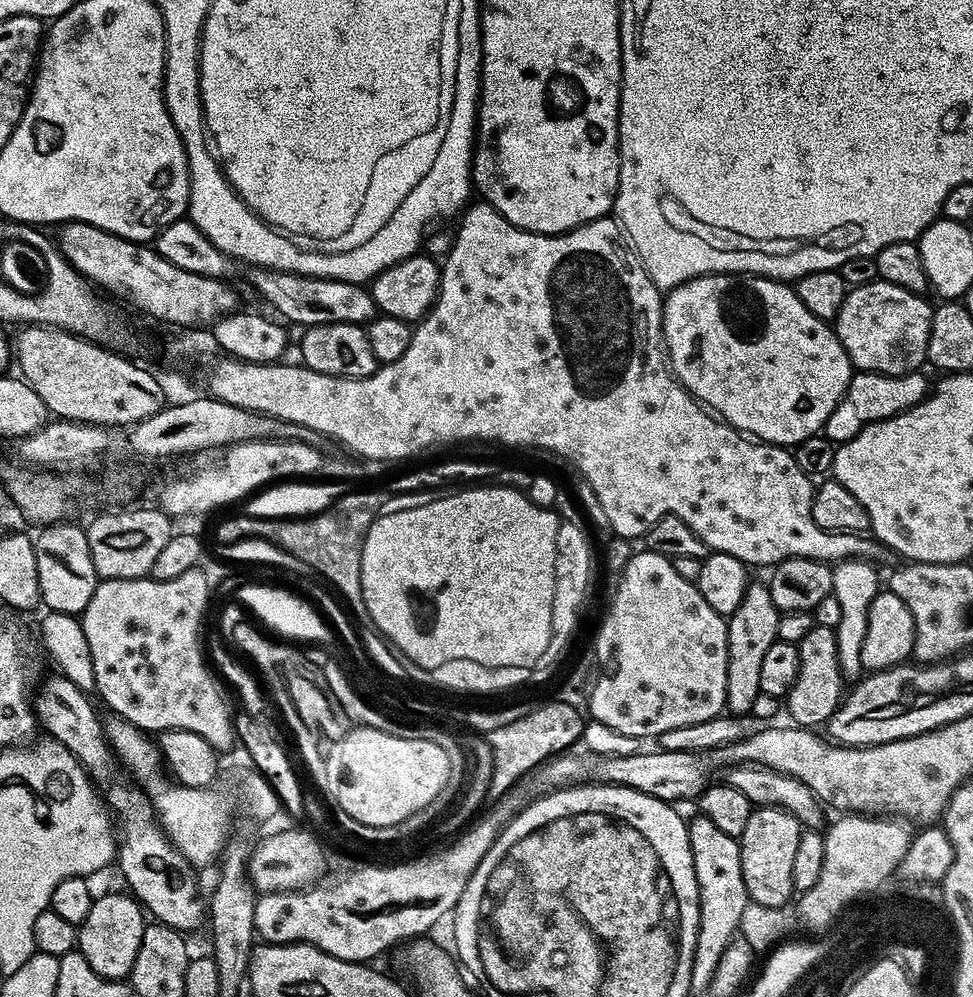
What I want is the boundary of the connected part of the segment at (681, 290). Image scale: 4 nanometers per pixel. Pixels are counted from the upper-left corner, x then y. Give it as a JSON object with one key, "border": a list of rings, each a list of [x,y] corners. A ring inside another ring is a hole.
{"border":[[[732,274],[699,276],[696,280],[671,289],[664,302],[664,343],[666,359],[676,379],[684,385],[684,389],[688,393],[700,401],[705,409],[711,410],[723,423],[736,429],[737,432],[749,438],[755,438],[757,441],[777,446],[793,446],[792,444],[800,444],[803,440],[811,441],[821,431],[822,426],[827,424],[830,414],[837,405],[835,402],[837,392],[833,385],[833,366],[836,366],[836,378],[842,382],[841,384],[851,383],[854,375],[852,360],[841,346],[835,331],[825,321],[810,314],[810,310],[806,310],[806,306],[802,306],[793,287],[779,280],[766,280],[763,276],[747,277],[746,282]]]}

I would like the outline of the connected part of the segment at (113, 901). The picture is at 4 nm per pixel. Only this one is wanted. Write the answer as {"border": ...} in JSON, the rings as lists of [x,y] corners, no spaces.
{"border":[[[128,894],[107,896],[93,903],[90,914],[78,928],[78,950],[94,966],[94,974],[107,980],[127,981],[142,950],[146,912],[139,900]]]}

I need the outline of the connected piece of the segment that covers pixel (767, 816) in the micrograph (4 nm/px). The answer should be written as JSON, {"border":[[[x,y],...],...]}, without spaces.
{"border":[[[757,807],[752,813],[740,847],[741,874],[747,899],[760,908],[784,910],[793,903],[792,871],[800,852],[802,824],[793,813],[781,807]]]}

